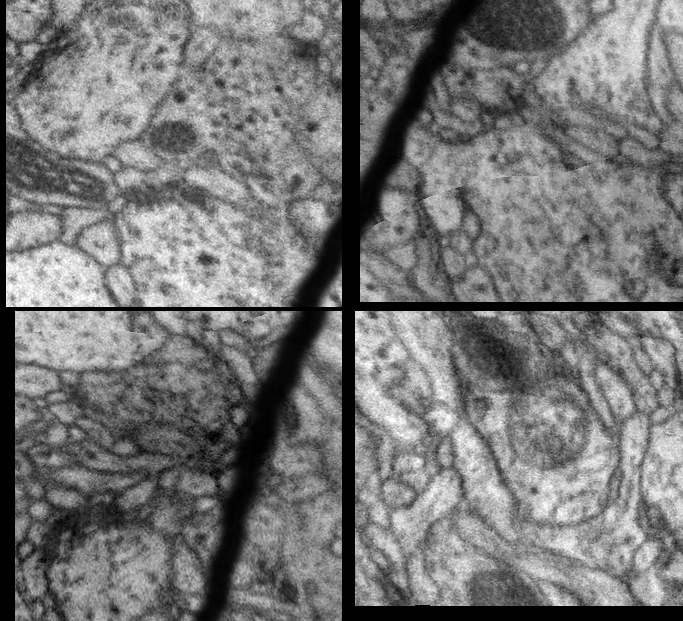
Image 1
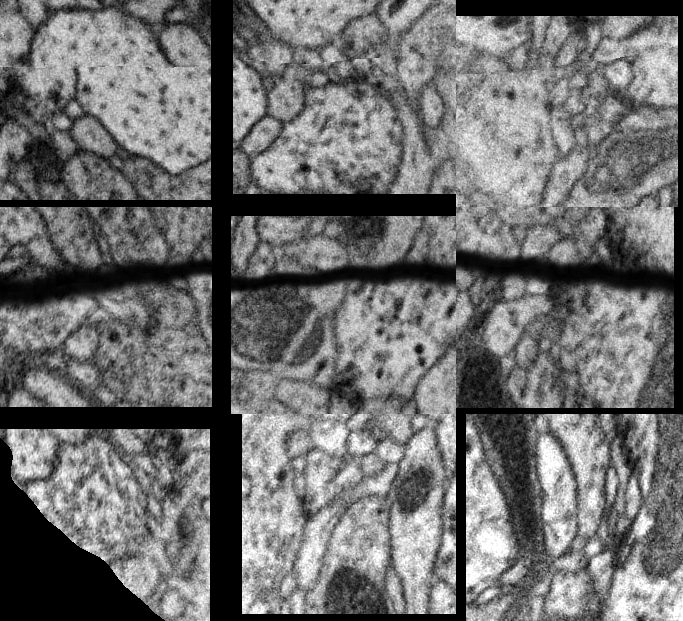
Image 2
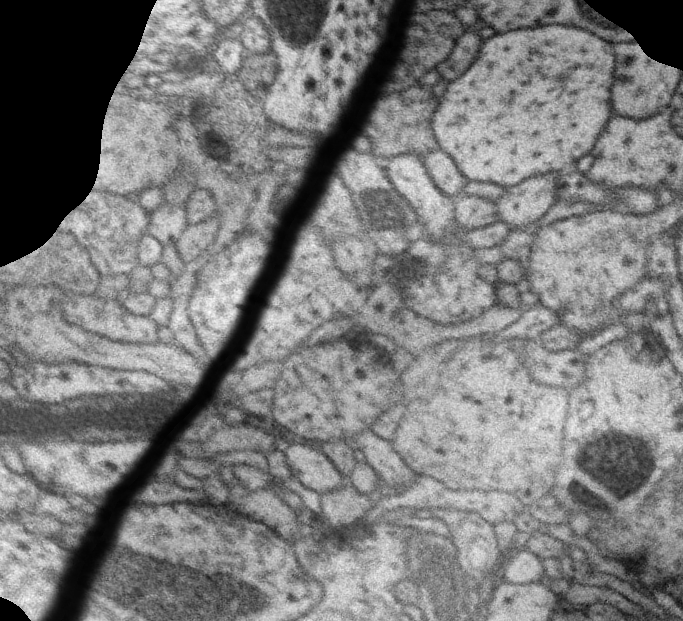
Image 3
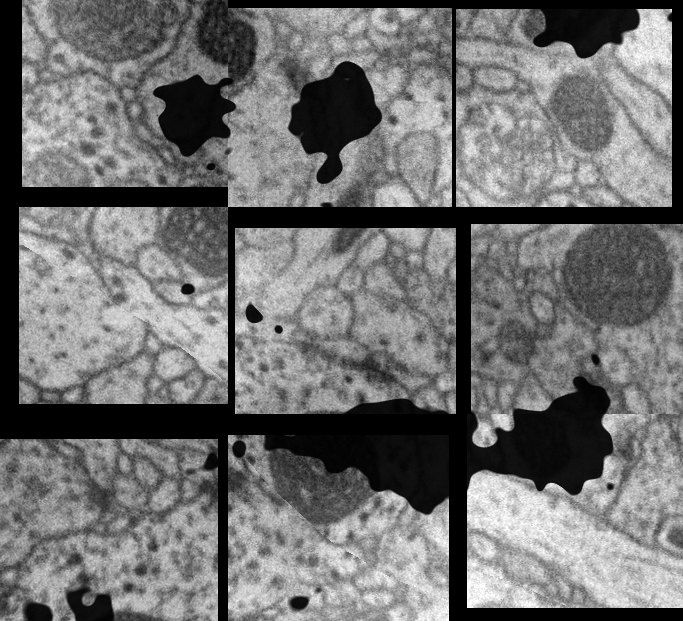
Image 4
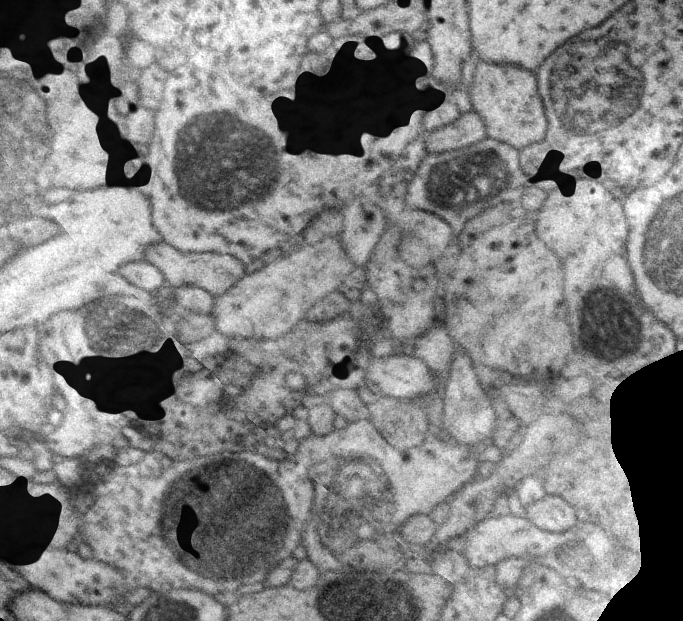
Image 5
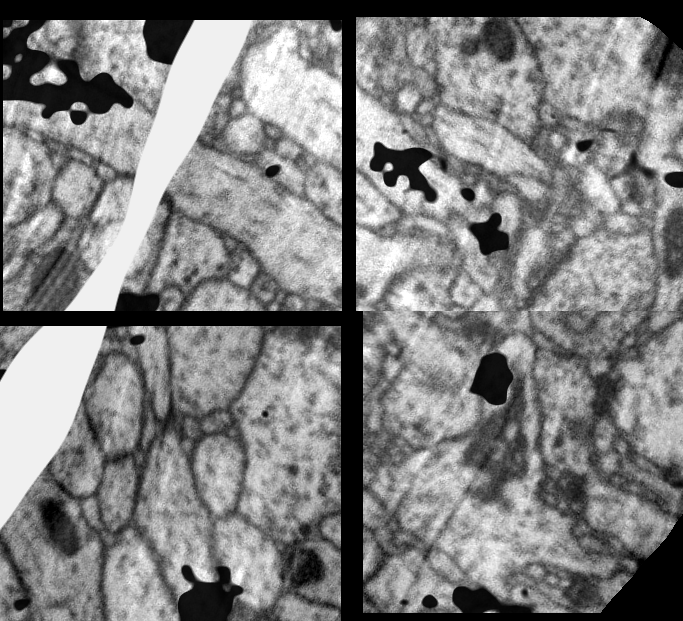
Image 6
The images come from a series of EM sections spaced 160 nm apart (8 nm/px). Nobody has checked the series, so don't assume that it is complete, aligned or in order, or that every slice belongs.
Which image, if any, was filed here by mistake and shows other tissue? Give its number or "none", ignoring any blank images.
6

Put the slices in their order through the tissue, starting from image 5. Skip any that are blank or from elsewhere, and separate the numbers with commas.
5, 4, 3, 2, 1

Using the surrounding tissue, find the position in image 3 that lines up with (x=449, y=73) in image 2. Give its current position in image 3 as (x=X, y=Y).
(x=506, y=376)

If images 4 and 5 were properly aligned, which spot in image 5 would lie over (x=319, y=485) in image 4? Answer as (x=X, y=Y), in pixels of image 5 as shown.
(x=216, y=150)

